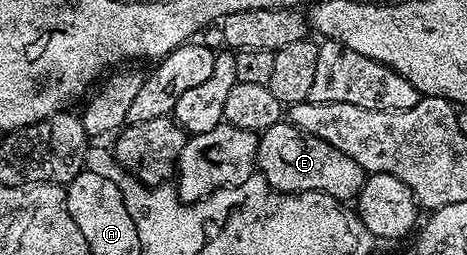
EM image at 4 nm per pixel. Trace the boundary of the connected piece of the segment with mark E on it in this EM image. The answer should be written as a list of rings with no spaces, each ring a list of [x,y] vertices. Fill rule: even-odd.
[[[282,120],[262,131],[257,142],[257,167],[273,190],[284,194],[302,194],[307,191],[323,192],[344,202],[356,199],[367,174],[355,163],[325,140],[305,133],[287,120]]]

